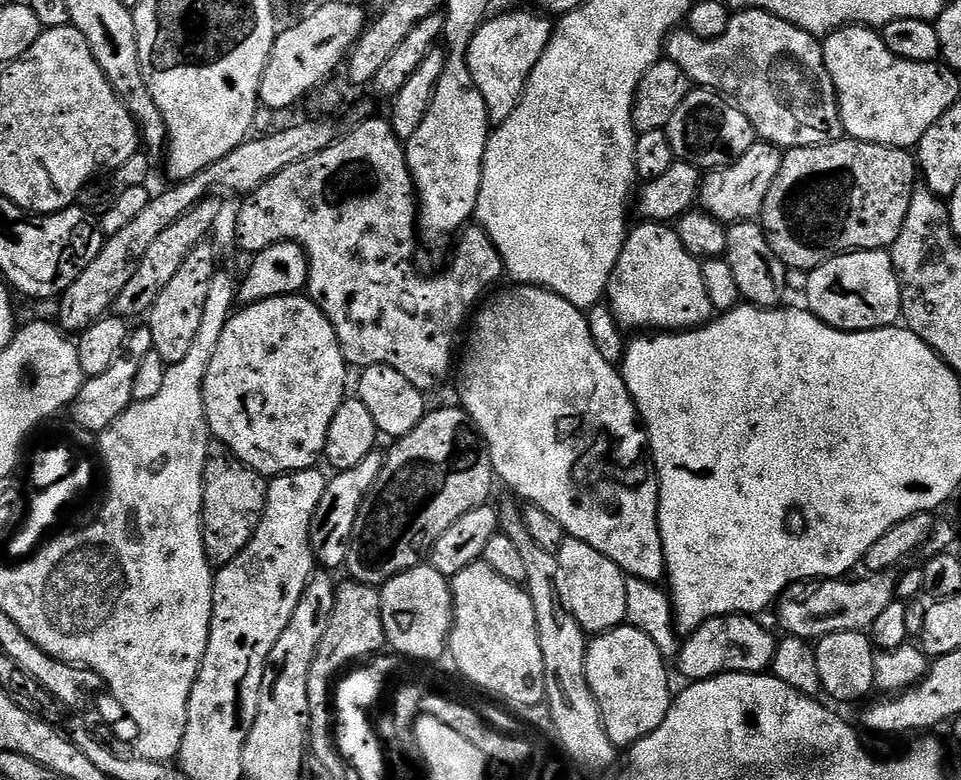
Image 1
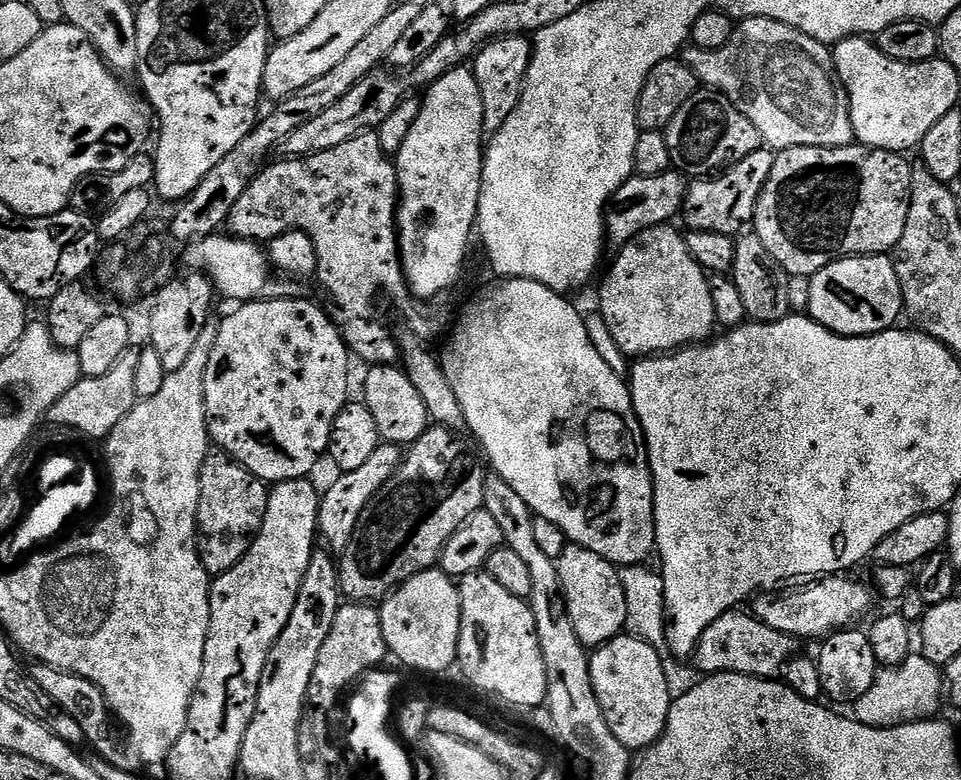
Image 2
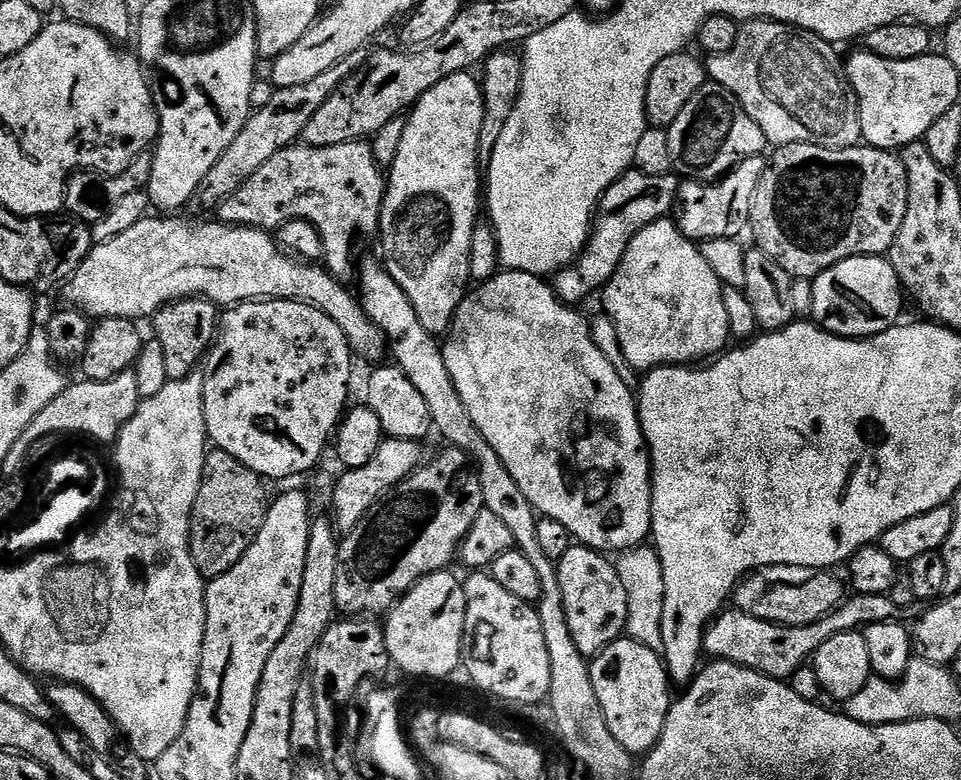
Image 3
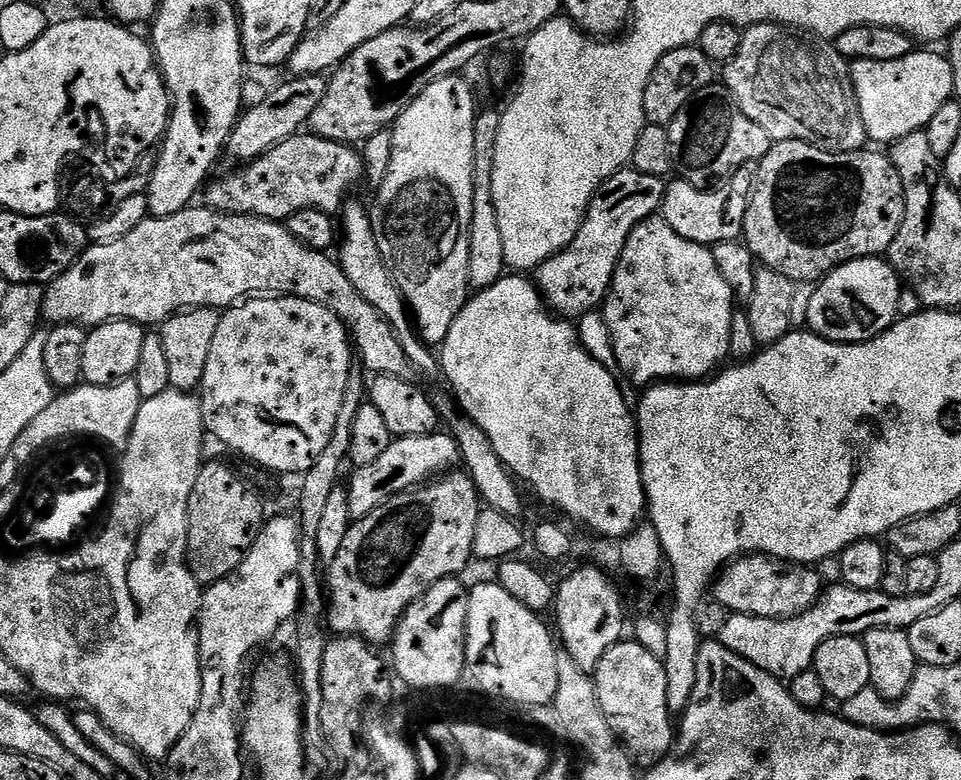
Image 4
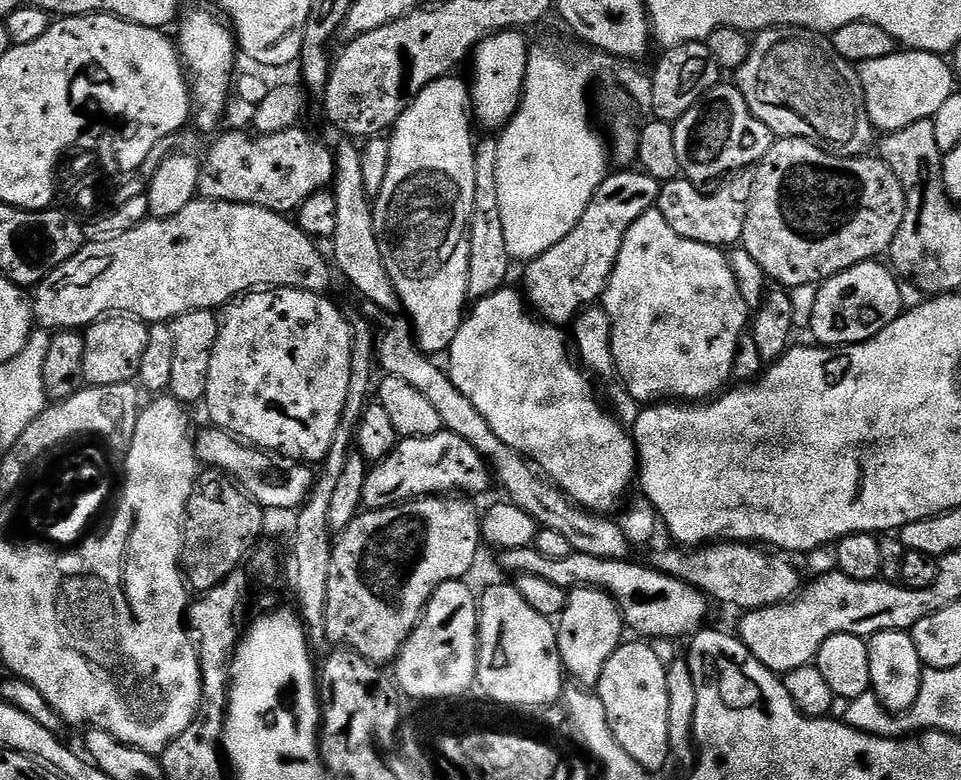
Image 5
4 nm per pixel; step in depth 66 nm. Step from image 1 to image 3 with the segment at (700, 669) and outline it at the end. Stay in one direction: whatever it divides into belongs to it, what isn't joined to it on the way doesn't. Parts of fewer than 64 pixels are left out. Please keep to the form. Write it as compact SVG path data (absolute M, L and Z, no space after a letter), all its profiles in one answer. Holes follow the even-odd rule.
M859 594L845 599L844 603L835 608L829 616L797 628L786 628L783 624L766 622L745 612L724 610L709 623L702 637L702 648L707 655L709 652L709 657L729 660L775 680L787 681L799 668L805 667L811 661L812 655L816 653L818 646L822 646L822 642L826 642L826 638L834 638L836 632L863 630L869 624L886 622L893 619L893 616L894 609L888 596Z

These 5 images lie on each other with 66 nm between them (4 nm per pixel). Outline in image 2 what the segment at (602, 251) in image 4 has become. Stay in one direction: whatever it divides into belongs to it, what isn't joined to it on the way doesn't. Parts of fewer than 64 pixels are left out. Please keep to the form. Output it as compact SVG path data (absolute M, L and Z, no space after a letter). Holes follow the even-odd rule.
M669 170L657 176L633 175L613 195L606 209L604 226L606 240L613 249L619 250L647 228L657 228L677 219L684 202L684 193L688 191L689 181L681 173Z

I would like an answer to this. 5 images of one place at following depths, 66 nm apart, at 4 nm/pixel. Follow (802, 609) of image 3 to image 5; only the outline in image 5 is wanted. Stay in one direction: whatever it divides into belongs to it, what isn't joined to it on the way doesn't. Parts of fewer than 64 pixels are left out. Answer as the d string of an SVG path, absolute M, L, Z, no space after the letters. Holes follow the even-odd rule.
M713 542L691 550L680 546L671 547L654 560L655 567L667 576L697 588L715 603L717 600L720 604L729 604L739 610L769 608L775 604L787 604L802 588L800 572L788 561L791 559L761 550L748 542Z

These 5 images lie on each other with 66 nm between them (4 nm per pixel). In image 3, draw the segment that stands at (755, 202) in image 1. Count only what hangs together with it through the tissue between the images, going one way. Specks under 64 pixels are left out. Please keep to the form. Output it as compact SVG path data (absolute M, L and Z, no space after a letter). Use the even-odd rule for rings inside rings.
M763 155L746 158L727 176L715 182L701 182L685 179L676 191L674 219L681 234L688 240L703 242L710 238L736 238L740 231L749 227L750 206L754 198L754 190L758 190L758 182L766 167Z

